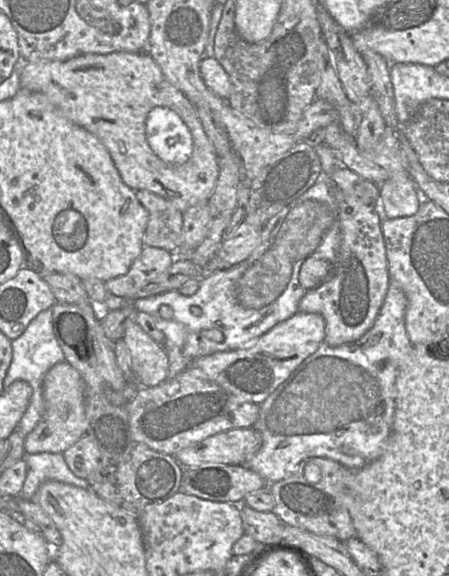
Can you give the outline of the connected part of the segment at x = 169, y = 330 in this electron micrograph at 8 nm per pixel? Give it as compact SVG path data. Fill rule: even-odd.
M321 174L312 187L267 221L261 229L258 246L247 259L238 265L215 271L203 278L195 294L185 296L178 290L172 290L155 296L126 300L109 293L104 303L109 311L119 310L127 303L134 310L153 316L156 327L165 336L162 345L168 355L168 378L173 378L187 369L194 359L216 352L247 347L275 325L297 313L301 299L311 291L303 288L299 282L301 266L311 259L324 260L328 265L329 277L337 265L340 240L340 216L334 196L334 184L331 175ZM161 306L172 309L171 318L159 316Z

